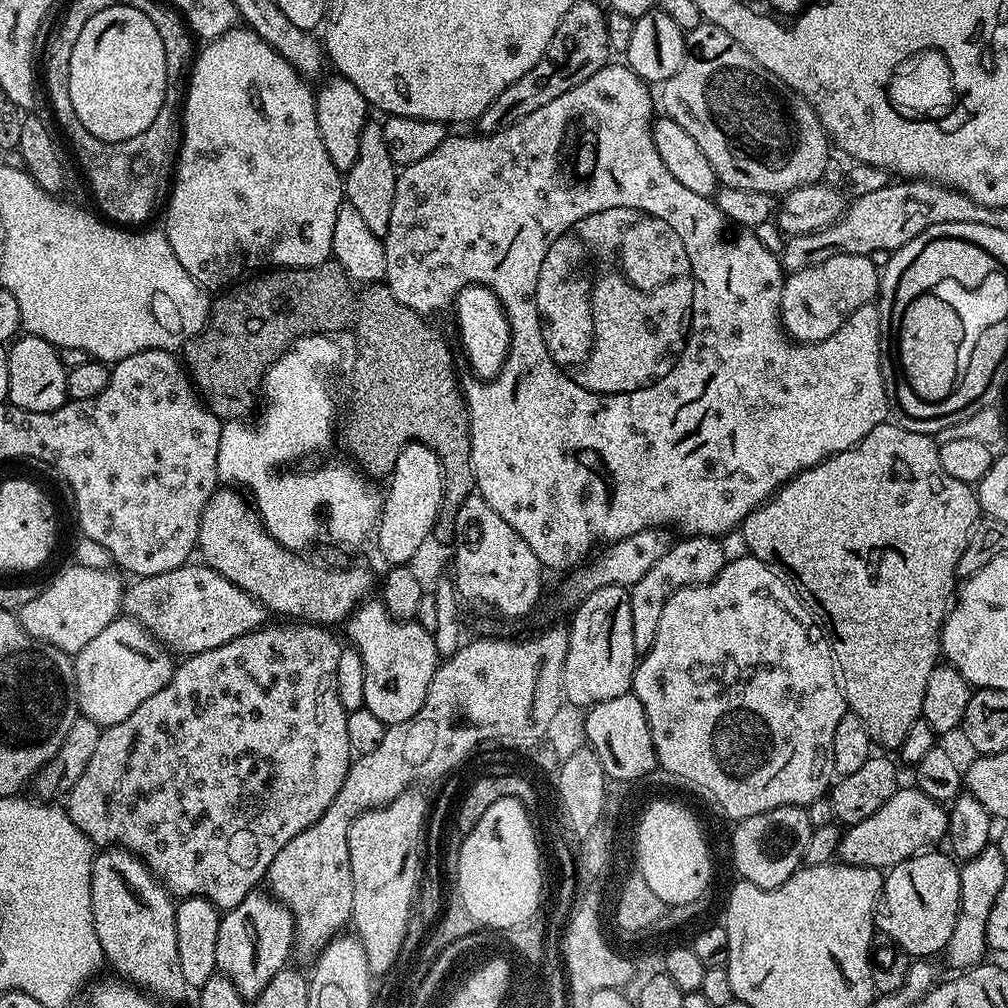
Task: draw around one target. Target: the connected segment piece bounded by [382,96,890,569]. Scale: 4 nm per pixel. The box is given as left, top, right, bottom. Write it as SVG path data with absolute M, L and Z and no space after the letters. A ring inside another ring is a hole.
M563 96L562 98L554 98L554 102L550 102L548 105L542 106L542 110L534 110L534 114L530 114L526 118L522 118L518 122L514 122L514 126L510 126L501 132L475 134L476 136L456 136L456 134L449 135L448 139L442 142L442 146L438 146L438 150L433 150L431 154L426 154L426 158L422 158L422 162L405 164L399 169L398 175L396 177L396 189L394 190L394 210L390 210L390 226L388 227L388 232L386 235L382 237L384 242L384 253L386 254L386 270L384 271L384 282L386 285L388 285L388 289L391 290L392 297L394 297L396 301L402 302L402 304L408 309L412 309L420 315L434 315L432 313L440 311L447 305L449 307L455 301L456 295L459 294L463 288L468 288L471 284L480 284L483 288L490 289L490 291L493 292L493 294L495 294L496 297L498 297L498 299L502 302L504 313L508 315L508 321L510 322L512 331L516 328L516 312L520 312L520 310L538 310L540 318L540 329L542 330L543 341L546 343L547 352L550 354L552 360L555 361L555 363L560 367L562 367L562 340L564 340L566 336L574 336L574 338L587 338L589 341L591 341L591 347L588 349L588 354L580 354L580 356L576 358L576 350L578 350L578 348L574 348L574 366L579 365L579 367L575 369L577 372L574 372L574 378L580 383L580 385L584 387L582 389L582 394L580 394L580 398L578 398L578 410L574 410L574 396L576 396L578 392L550 392L550 384L538 384L538 376L530 376L530 368L524 368L524 360L518 360L518 352L516 352L516 348L514 348L514 352L508 352L508 357L502 366L502 370L493 378L493 380L482 381L471 374L465 375L466 378L463 377L461 379L461 392L464 395L465 404L467 406L468 420L471 422L470 446L471 462L474 466L474 474L476 475L475 491L480 495L480 497L483 498L484 501L487 502L487 504L489 504L491 508L498 510L498 514L502 514L502 518L506 518L506 522L510 522L510 526L514 526L514 530L518 530L518 534L525 540L527 544L529 544L529 546L531 546L531 548L534 550L534 554L540 559L540 563L545 569L572 568L576 563L579 562L580 559L583 558L584 555L587 554L588 551L591 550L592 547L595 546L595 544L601 543L600 545L603 545L605 542L621 540L630 534L638 534L638 530L672 526L668 524L677 524L677 526L682 530L681 533L690 536L714 536L719 538L723 536L725 532L731 532L733 530L739 529L741 525L743 525L745 518L748 517L750 513L755 510L755 508L759 508L760 505L763 504L769 496L778 492L781 486L783 486L787 480L797 476L799 472L805 472L807 468L813 468L815 464L821 464L822 461L828 460L834 454L850 450L854 445L863 442L866 438L866 434L870 434L870 430L874 430L874 426L883 424L889 419L888 400L890 404L890 392L889 389L888 392L886 389L884 389L886 378L880 369L880 365L882 363L882 357L880 357L880 348L882 352L882 321L880 319L879 307L877 307L875 303L863 304L861 308L854 310L854 314L850 314L848 321L846 321L837 332L830 334L830 338L820 340L817 342L817 344L801 344L799 342L789 342L786 339L786 333L780 323L780 303L782 302L782 290L784 289L786 273L780 263L779 255L777 255L775 251L772 253L771 250L768 249L767 246L764 245L758 237L756 237L759 235L757 235L755 231L745 230L739 226L736 226L731 229L733 232L728 232L729 225L726 223L724 215L716 208L715 203L713 203L709 197L694 194L694 190L686 190L686 186L682 186L682 182L678 182L678 178L674 178L674 174L670 174L670 170L666 170L666 162L662 162L662 158L654 146L654 138L652 137L651 131L635 132L635 130L629 128L629 126L626 124L612 126L611 128L607 128L607 126L601 124L599 119L596 119L596 117L599 117L600 113L604 111L604 104L605 101L600 101L600 99L577 99L575 96ZM636 204L640 204L643 208L650 209L651 212L656 212L656 216L664 216L664 220L668 220L668 224L672 224L672 228L676 228L676 232L680 232L680 236L684 236L684 243L687 245L688 253L691 255L692 264L695 265L696 270L696 272L693 274L684 272L684 276L688 276L688 280L680 280L680 272L676 272L676 280L672 280L672 282L676 282L676 284L688 284L688 288L692 288L692 296L670 296L672 300L660 300L660 302L658 302L662 308L666 308L666 310L660 310L660 312L668 312L668 308L672 308L672 312L676 312L676 308L684 308L684 312L688 312L688 328L684 328L682 354L678 358L678 362L676 363L675 367L671 369L668 375L668 382L671 382L670 394L662 394L661 387L663 387L663 385L661 383L657 382L655 384L648 384L648 368L652 366L652 370L654 370L654 366L658 366L658 356L660 356L660 354L662 354L662 356L666 356L666 354L668 354L668 350L670 350L670 332L674 332L674 330L672 330L670 326L654 326L654 324L652 324L654 310L656 310L656 300L648 300L648 296L640 296L639 287L639 285L649 282L656 270L660 270L660 244L656 244L656 240L652 240L652 256L644 256L644 252L636 252L636 248L640 248L640 236L636 236L636 230L629 232L627 237L625 237L623 244L619 246L618 254L620 254L622 266L627 276L632 281L634 281L633 284L631 284L631 282L628 281L626 277L619 276L619 274L614 270L604 270L599 273L602 279L608 280L608 340L604 340L604 336L593 336L591 305L586 302L584 302L584 305L582 305L582 297L584 297L584 300L591 297L592 284L590 280L587 281L580 276L576 278L574 278L575 276L568 276L559 279L562 281L556 283L552 288L540 290L536 294L536 287L538 287L540 284L540 271L542 273L545 271L546 265L550 259L552 243L559 236L562 236L569 230L575 229L580 220L586 218L590 214L594 214L594 212L600 212L600 210L607 210L609 208L633 207Z

